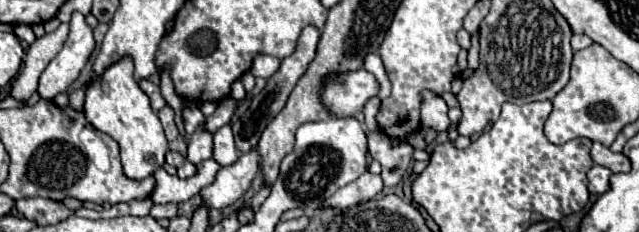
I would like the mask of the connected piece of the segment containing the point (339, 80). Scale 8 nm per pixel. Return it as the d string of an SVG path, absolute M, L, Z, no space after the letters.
M365 69L355 73L343 73L327 79L323 85L323 103L329 107L331 115L351 117L361 111L363 105L375 97L379 91L379 81Z

